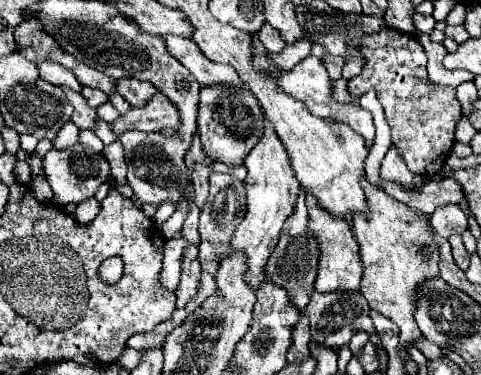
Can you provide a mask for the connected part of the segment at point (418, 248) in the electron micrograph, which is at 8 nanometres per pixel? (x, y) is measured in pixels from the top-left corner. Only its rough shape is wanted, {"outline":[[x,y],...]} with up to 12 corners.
{"outline":[[361,177],[369,213],[351,215],[361,293],[397,323],[421,331],[415,289],[435,277],[429,217]]}

